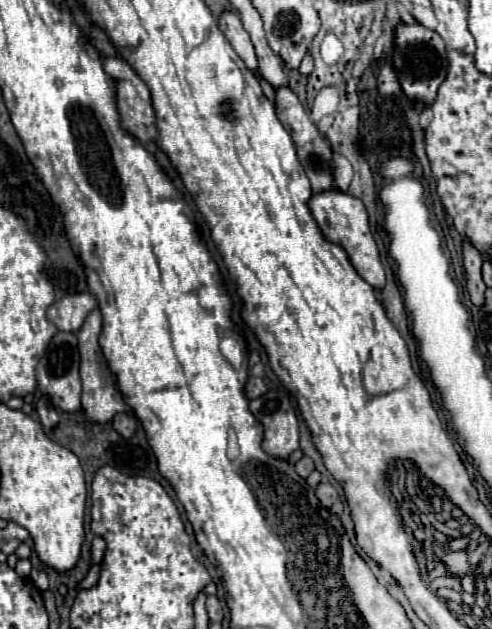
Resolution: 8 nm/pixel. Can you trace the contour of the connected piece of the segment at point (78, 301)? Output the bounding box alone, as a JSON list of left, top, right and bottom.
[48,292,96,332]

